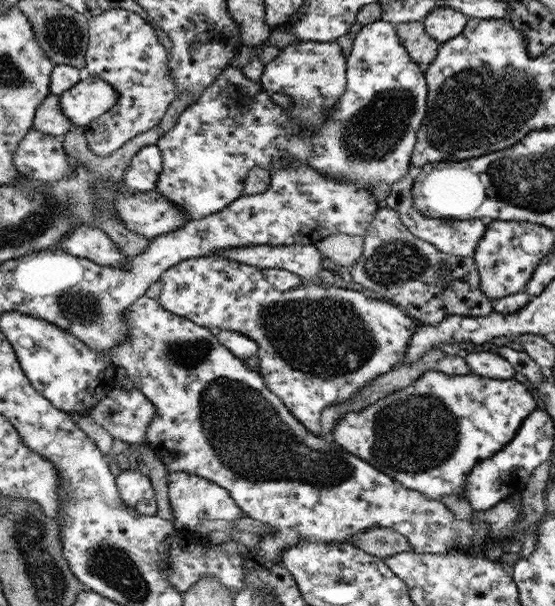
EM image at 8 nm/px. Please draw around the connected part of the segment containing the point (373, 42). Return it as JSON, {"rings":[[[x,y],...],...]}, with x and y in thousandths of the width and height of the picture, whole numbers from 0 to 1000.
{"rings":[[[686,31],[647,50],[623,97],[622,153],[591,183],[591,193],[577,210],[550,211],[488,167],[488,152],[467,134],[445,130],[434,111],[409,107],[393,129],[366,149],[359,163],[321,190],[315,206],[285,229],[283,241],[292,248],[286,320],[314,332],[330,350],[337,350],[337,356],[344,356],[346,365],[353,365],[400,348],[431,328],[452,282],[459,276],[485,281],[488,271],[546,271],[589,295],[629,295],[654,315],[668,314],[683,302],[699,307],[719,302],[742,274],[739,262],[751,236],[750,216],[769,190],[773,137],[764,111],[746,102],[717,59],[715,45]]]}

